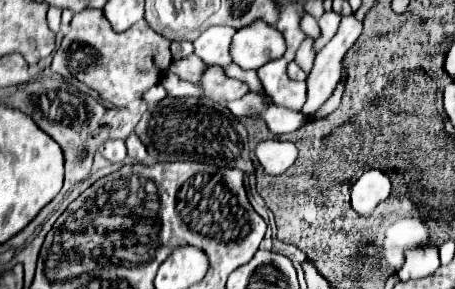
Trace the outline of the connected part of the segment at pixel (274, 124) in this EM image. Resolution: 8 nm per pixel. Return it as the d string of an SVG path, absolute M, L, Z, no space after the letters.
M271 105L263 113L263 119L273 135L285 135L285 133L297 131L309 119L309 115L305 115L301 111L279 107L279 105Z

